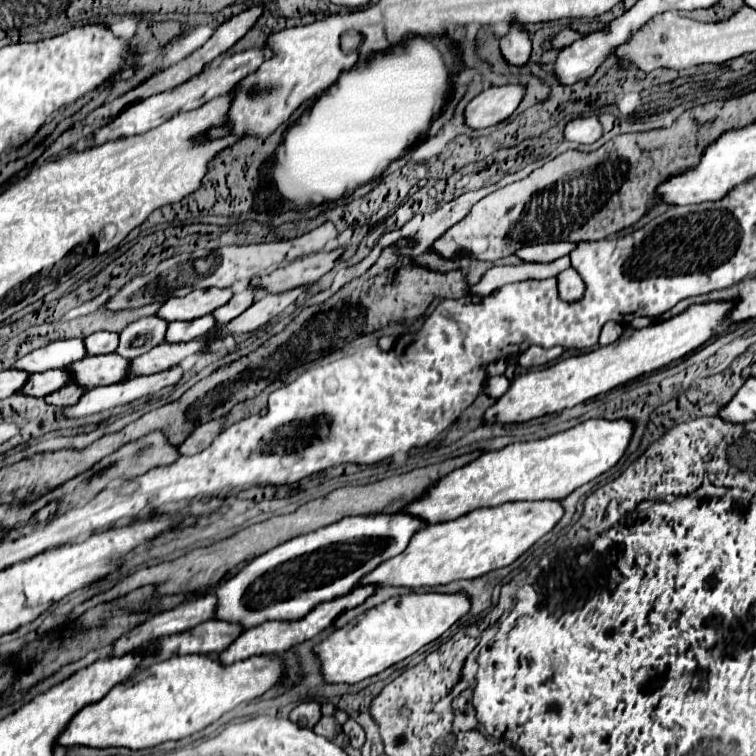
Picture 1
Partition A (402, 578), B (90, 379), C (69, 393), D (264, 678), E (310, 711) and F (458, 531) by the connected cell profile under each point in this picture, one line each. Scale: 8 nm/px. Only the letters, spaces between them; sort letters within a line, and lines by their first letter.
A F
B
C
D
E

